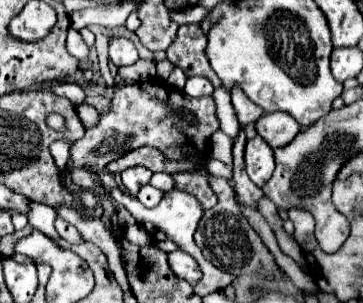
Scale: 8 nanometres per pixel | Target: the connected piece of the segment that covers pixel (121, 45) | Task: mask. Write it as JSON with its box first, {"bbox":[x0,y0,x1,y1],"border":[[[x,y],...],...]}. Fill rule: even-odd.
{"bbox":[108,37,138,67],"border":[[[124,37],[110,39],[108,53],[110,53],[110,61],[118,63],[118,67],[120,65],[132,65],[132,63],[138,61],[138,51],[136,51],[134,43],[124,39]]]}

